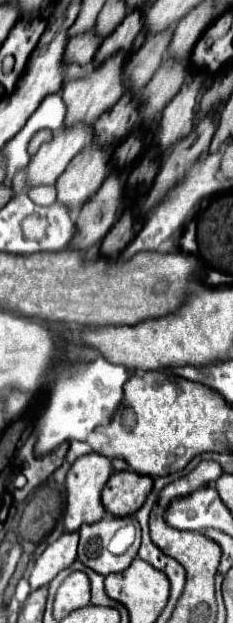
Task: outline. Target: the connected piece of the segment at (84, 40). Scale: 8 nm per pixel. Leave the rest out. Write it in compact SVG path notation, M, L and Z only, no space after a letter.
M87 32L87 34L81 34L81 36L75 36L69 40L67 48L65 48L65 54L63 54L63 62L65 64L89 64L95 50L99 48L99 38L95 36L95 32Z

